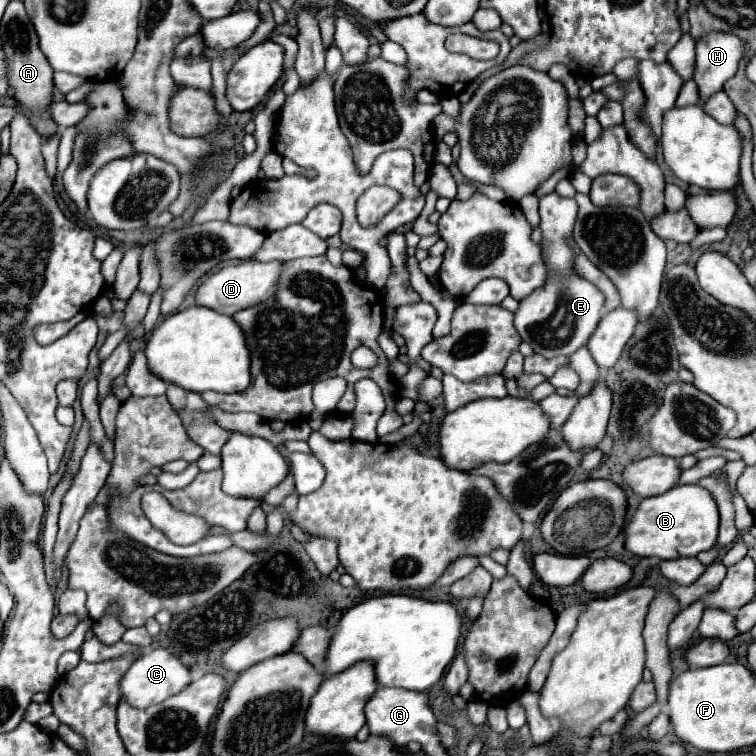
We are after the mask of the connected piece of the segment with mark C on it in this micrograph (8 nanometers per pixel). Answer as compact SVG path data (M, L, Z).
M154 649L132 663L132 667L128 669L120 687L122 687L122 697L126 697L130 701L130 705L150 707L150 705L166 701L172 695L178 695L178 691L186 689L190 685L190 681L192 681L192 677L190 677L190 669L186 665L182 665L170 651Z

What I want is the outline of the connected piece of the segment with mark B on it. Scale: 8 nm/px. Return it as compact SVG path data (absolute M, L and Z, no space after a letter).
M678 485L662 495L642 499L640 507L626 523L626 549L638 557L696 557L700 551L708 551L718 539L718 505L714 497L698 485Z

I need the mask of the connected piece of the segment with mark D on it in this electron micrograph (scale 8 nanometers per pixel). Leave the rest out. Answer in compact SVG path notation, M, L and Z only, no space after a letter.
M250 259L250 261L240 261L238 265L222 267L218 273L208 275L206 281L200 285L200 289L196 293L196 303L202 307L210 307L210 309L224 313L224 315L234 315L250 305L256 305L256 303L270 299L270 295L278 289L280 273L282 273L280 261L258 263L256 259Z

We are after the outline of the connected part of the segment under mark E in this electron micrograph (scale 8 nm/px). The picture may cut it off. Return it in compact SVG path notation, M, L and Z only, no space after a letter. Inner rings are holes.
M556 191L552 195L540 197L540 229L542 229L542 257L548 267L546 285L534 295L520 301L520 309L516 311L516 329L538 355L552 359L552 357L570 357L578 351L594 333L602 313L604 313L604 295L588 281L580 279L572 271L574 253L566 245L566 237L570 237L576 221L576 201L570 197L560 197Z

